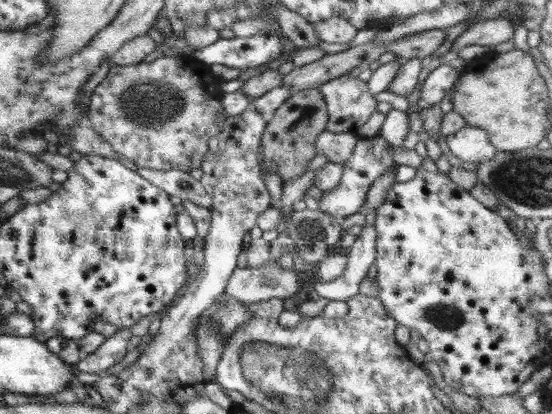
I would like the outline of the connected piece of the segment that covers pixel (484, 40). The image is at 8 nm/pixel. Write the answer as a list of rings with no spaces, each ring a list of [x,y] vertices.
[[[501,16],[473,23],[456,38],[451,51],[458,53],[464,46],[470,46],[470,44],[492,48],[496,44],[512,40],[516,24],[517,21],[508,21]]]

